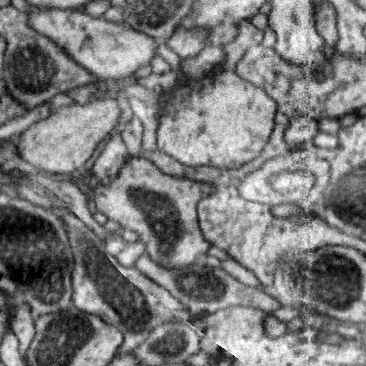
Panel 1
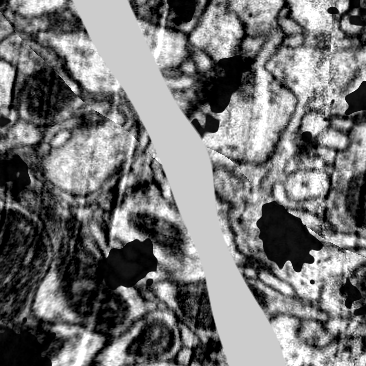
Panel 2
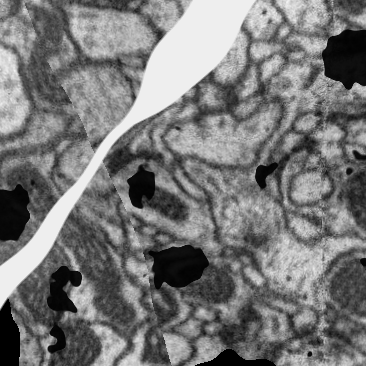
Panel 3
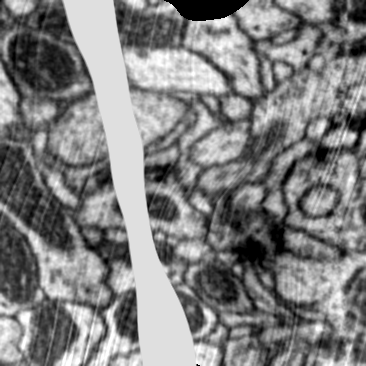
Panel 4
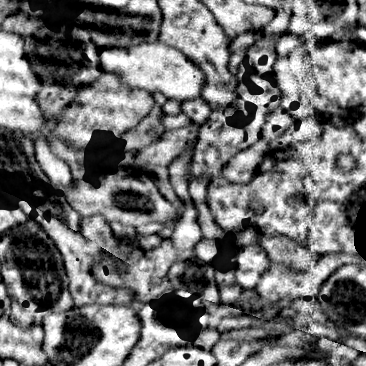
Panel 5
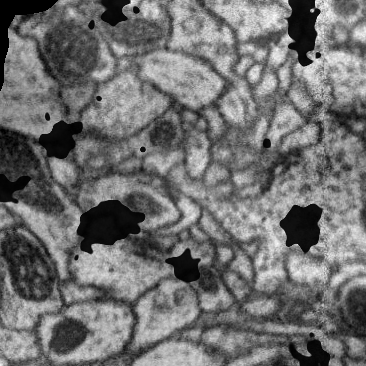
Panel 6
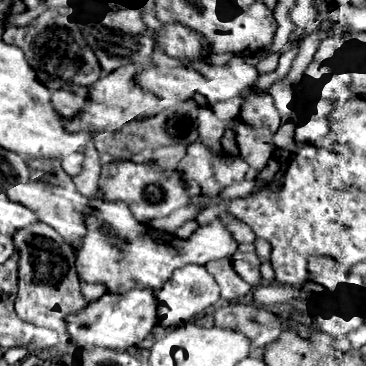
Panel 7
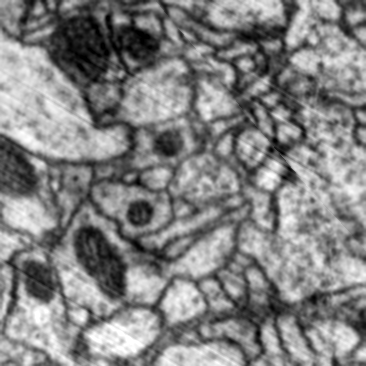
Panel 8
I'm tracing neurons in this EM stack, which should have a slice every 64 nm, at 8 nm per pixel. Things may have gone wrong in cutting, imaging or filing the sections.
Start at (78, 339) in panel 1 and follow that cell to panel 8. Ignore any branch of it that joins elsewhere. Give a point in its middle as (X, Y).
(125, 337)

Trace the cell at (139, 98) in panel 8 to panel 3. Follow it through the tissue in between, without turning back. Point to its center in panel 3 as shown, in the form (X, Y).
(88, 107)

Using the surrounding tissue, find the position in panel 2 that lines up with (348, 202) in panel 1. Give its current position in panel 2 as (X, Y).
(360, 204)

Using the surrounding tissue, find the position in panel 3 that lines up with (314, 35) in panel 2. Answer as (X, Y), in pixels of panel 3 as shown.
(315, 46)

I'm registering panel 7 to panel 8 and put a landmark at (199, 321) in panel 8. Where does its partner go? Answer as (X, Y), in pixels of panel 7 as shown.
(208, 301)

